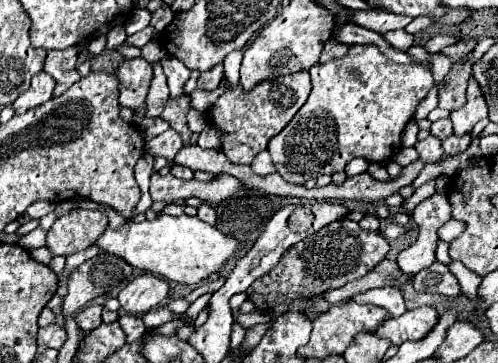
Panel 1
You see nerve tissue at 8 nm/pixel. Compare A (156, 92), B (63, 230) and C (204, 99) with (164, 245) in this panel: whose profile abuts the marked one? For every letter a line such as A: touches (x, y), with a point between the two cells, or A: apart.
A: apart
B: touches (101, 234)
C: apart

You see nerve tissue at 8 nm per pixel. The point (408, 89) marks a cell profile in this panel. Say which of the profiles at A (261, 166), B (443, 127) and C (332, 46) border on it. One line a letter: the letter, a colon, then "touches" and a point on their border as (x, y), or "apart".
A: touches (271, 159)
B: apart
C: touches (336, 57)

